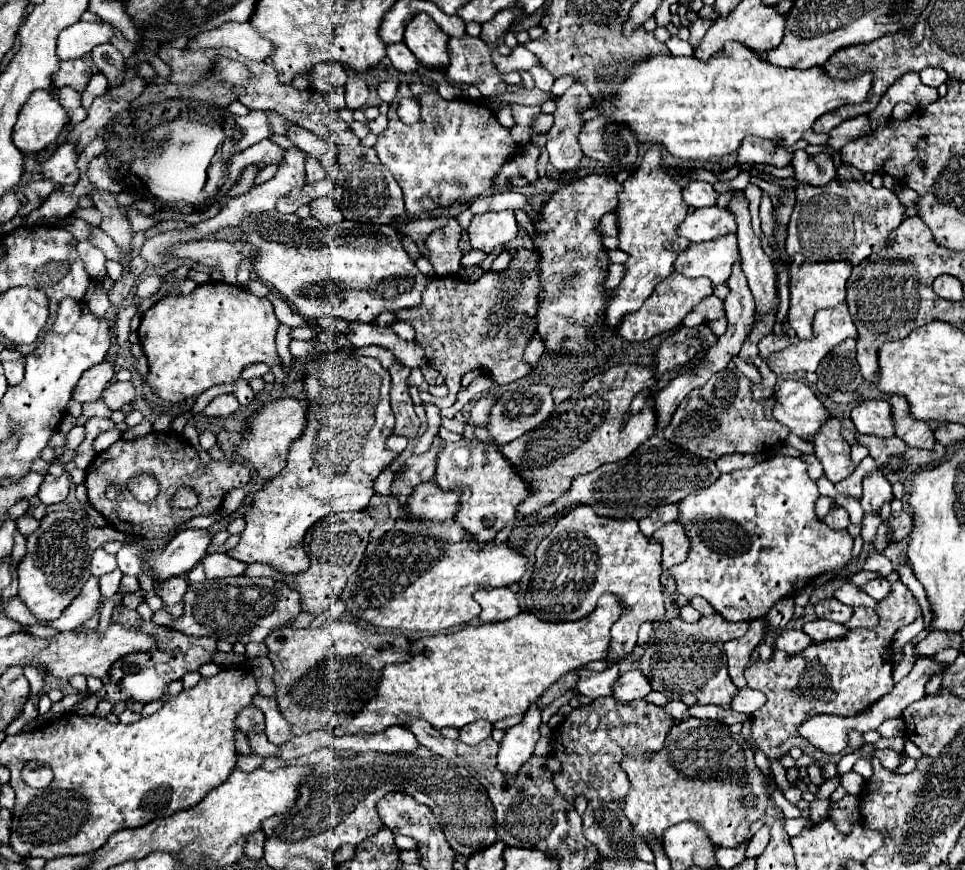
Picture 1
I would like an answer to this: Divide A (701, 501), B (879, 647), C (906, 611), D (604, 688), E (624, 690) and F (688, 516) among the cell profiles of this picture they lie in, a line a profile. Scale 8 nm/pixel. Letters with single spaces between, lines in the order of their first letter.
A F
B C
D
E

